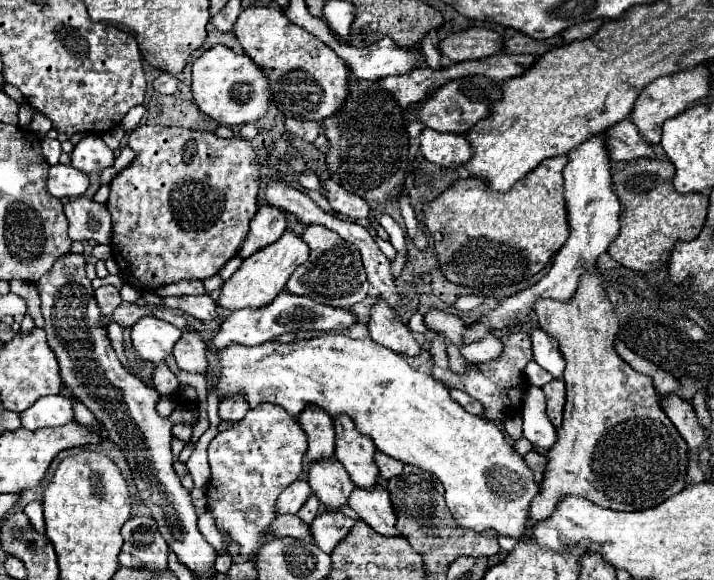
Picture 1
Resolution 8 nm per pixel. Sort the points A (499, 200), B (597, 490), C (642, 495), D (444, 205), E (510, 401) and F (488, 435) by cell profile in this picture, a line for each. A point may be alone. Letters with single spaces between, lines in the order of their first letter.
A D
B C
E
F

